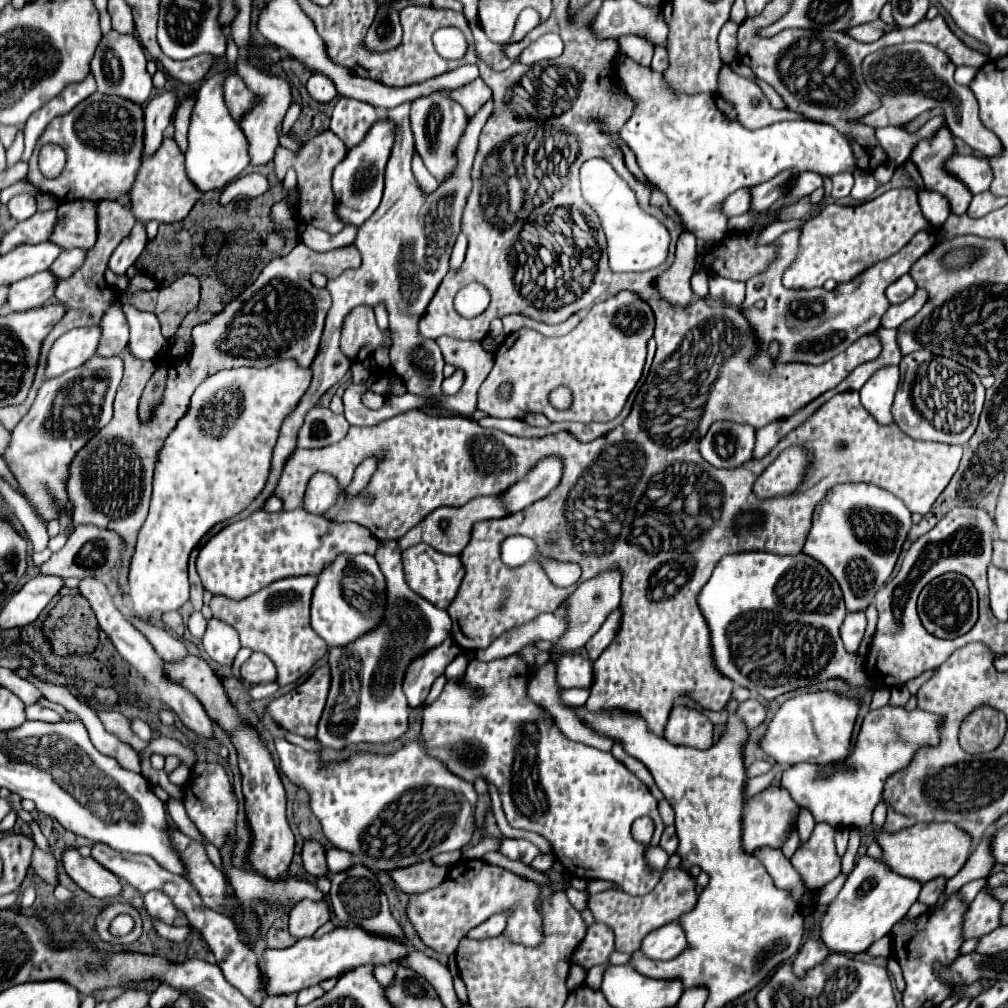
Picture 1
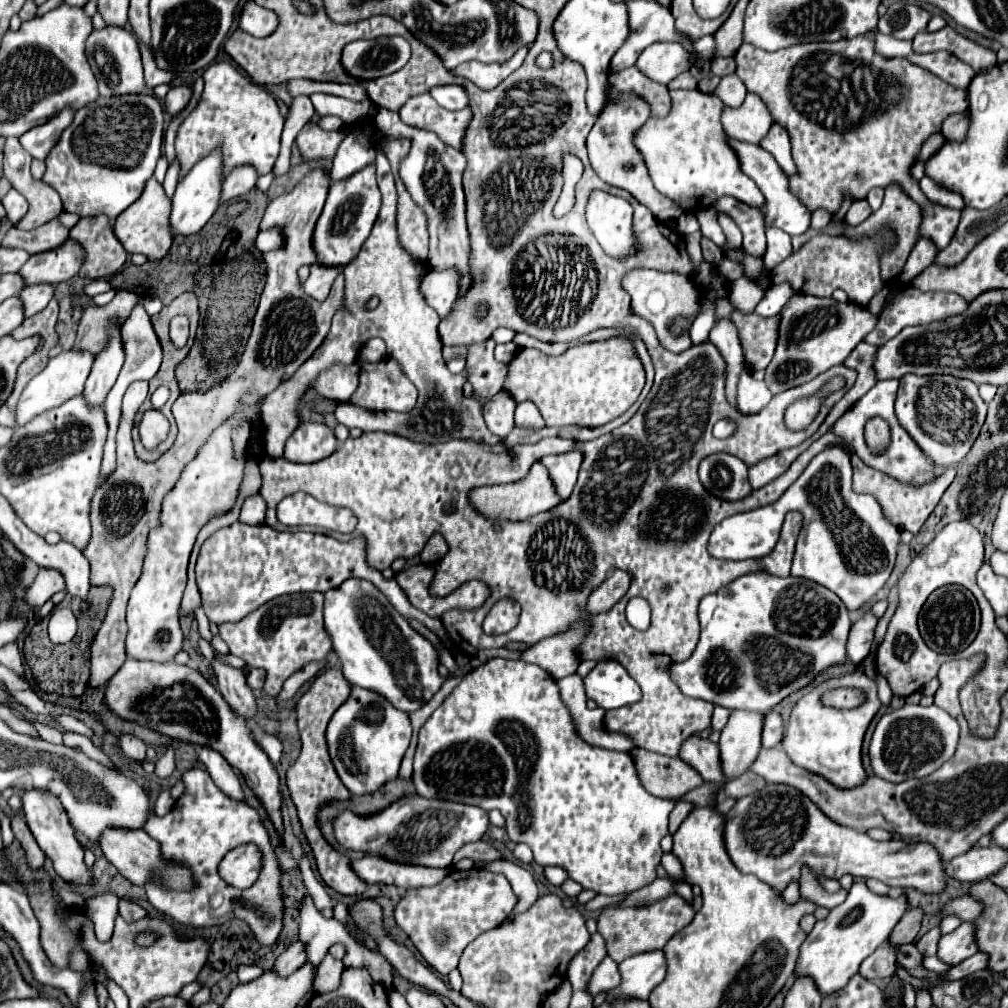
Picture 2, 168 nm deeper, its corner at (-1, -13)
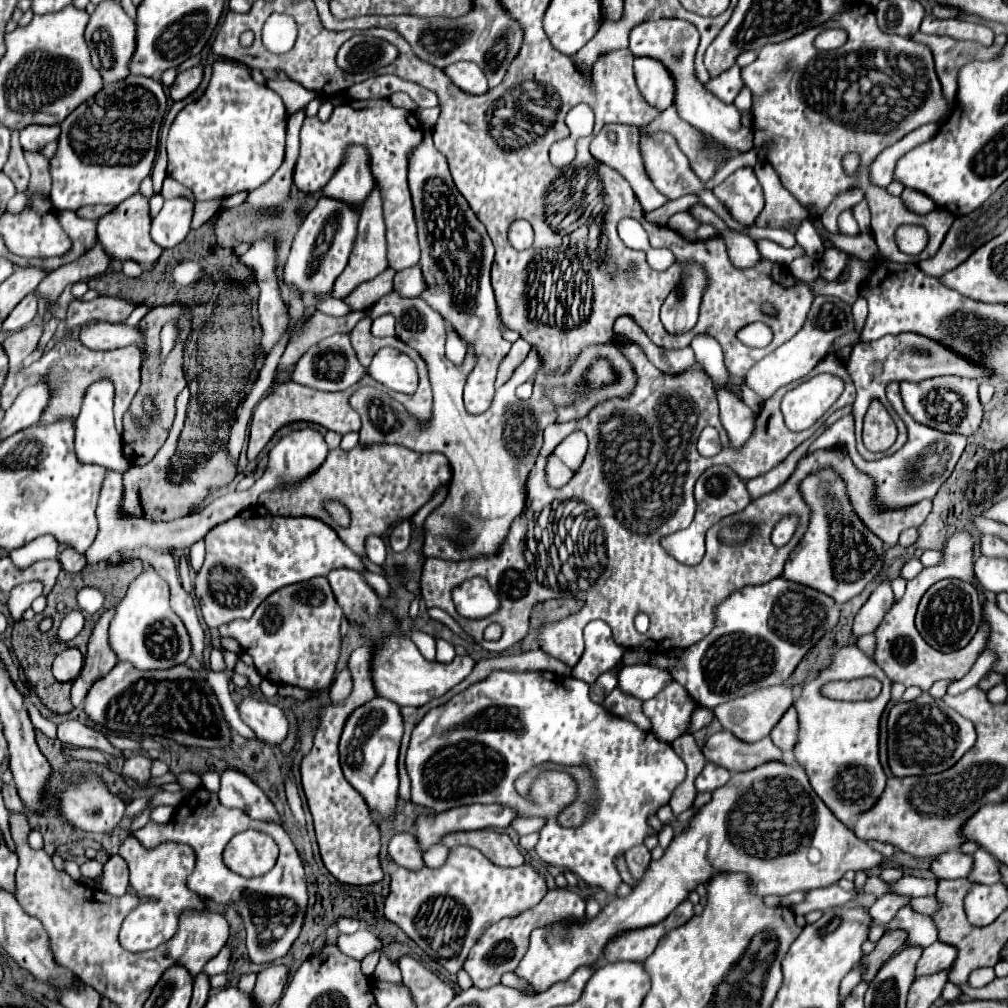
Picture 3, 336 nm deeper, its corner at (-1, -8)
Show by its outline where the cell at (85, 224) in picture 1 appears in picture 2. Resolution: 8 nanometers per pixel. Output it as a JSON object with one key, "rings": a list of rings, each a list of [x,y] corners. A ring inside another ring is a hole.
{"rings":[[[72,240],[62,246],[62,250],[50,250],[46,254],[30,256],[30,260],[20,268],[24,286],[32,284],[60,284],[78,274],[82,266],[82,250],[74,246]]]}

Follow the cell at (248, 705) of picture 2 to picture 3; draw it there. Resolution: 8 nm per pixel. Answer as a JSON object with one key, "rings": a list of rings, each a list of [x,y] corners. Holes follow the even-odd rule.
{"rings":[[[244,695],[238,703],[242,721],[256,733],[256,737],[270,745],[280,745],[288,735],[288,717],[272,703],[262,703],[256,697]]]}

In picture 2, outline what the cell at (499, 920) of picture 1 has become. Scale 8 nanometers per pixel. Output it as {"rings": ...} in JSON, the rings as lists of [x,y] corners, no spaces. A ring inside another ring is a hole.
{"rings":[[[494,862],[494,866],[480,866],[480,868],[486,868],[490,872],[500,872],[500,874],[504,874],[508,878],[508,882],[512,884],[514,892],[520,898],[520,902],[516,904],[512,914],[528,910],[528,906],[532,902],[536,902],[536,898],[538,898],[536,882],[534,882],[532,874],[526,868],[522,868],[520,864],[514,864],[514,862]]]}

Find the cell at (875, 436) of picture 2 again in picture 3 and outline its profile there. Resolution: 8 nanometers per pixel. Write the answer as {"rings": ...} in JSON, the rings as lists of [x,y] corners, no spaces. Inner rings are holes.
{"rings":[[[900,333],[898,337],[882,337],[878,341],[870,341],[870,343],[858,343],[852,351],[852,357],[846,365],[854,385],[856,385],[856,401],[854,401],[854,417],[856,417],[856,441],[858,441],[858,451],[864,459],[880,459],[886,455],[892,455],[894,451],[898,451],[904,443],[906,443],[906,425],[902,423],[902,419],[896,415],[896,411],[892,411],[892,407],[886,401],[884,389],[890,381],[922,381],[922,379],[930,379],[930,377],[938,377],[938,375],[960,375],[960,377],[970,377],[970,379],[990,379],[990,369],[986,369],[986,365],[978,365],[976,361],[970,361],[970,357],[960,357],[962,353],[954,353],[954,349],[946,349],[944,345],[936,345],[936,341],[930,341],[930,337],[922,337],[918,333]],[[878,399],[880,403],[884,403],[884,407],[888,409],[890,417],[894,419],[896,427],[898,427],[898,439],[896,443],[882,453],[872,453],[864,447],[862,443],[862,419],[870,407],[870,403]]]}

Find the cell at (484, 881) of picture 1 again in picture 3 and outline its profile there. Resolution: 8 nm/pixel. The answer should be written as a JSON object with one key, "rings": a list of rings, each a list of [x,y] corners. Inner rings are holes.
{"rings":[[[454,847],[450,849],[448,861],[438,869],[408,871],[396,867],[392,871],[384,915],[396,923],[430,959],[438,961],[446,971],[456,973],[462,969],[472,945],[490,925],[502,917],[514,917],[534,907],[546,891],[546,881],[528,863],[520,867],[498,867],[478,849]]]}

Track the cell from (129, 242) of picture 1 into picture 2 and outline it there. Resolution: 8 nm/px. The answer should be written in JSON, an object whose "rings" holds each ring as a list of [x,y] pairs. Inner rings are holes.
{"rings":[[[110,328],[110,342],[106,346],[106,350],[102,350],[102,354],[96,356],[94,364],[92,364],[92,372],[86,380],[86,388],[84,388],[84,398],[88,402],[90,408],[94,406],[102,406],[108,392],[112,390],[118,372],[122,368],[122,340],[120,340],[120,330]]]}

